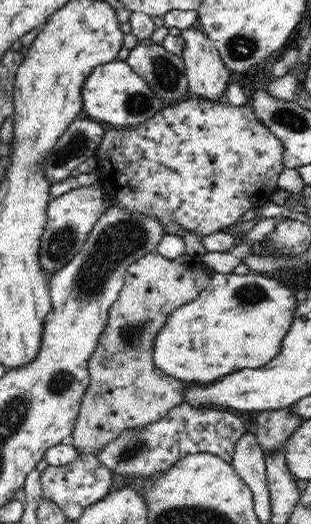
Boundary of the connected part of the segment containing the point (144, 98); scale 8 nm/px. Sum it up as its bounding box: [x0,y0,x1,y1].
[82,61,165,127]

